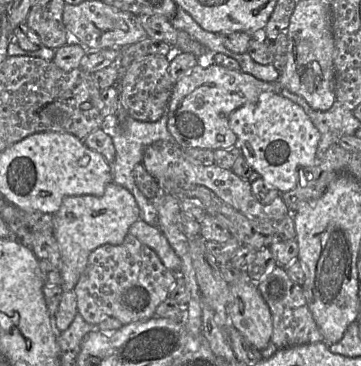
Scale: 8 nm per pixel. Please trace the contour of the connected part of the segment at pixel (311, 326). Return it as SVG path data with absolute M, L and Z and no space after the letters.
M277 265L271 273L256 284L272 315L271 342L279 349L324 340L309 309L303 286L288 276L284 266Z

